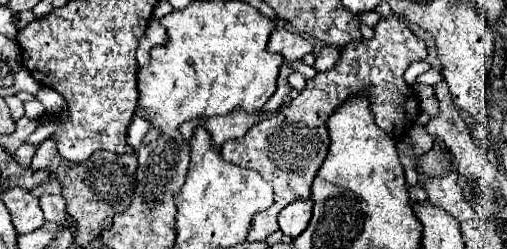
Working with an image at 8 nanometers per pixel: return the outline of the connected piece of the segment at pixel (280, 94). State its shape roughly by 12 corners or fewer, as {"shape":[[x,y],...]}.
{"shape":[[277,78],[277,90],[263,108],[277,110],[289,98],[289,82],[281,84]]}

